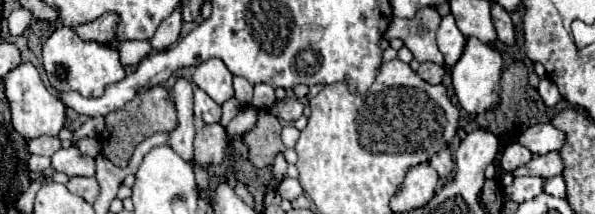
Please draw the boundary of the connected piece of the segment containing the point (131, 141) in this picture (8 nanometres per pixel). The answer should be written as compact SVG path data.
M155 86L155 88L145 90L143 94L139 92L133 98L133 102L129 102L123 110L107 114L105 122L107 122L107 126L105 126L107 130L103 132L103 136L99 136L101 154L105 154L105 158L111 160L115 166L125 168L139 142L143 142L145 138L149 138L157 132L171 132L177 128L177 110L175 110L175 102L171 100L169 92L163 86Z

